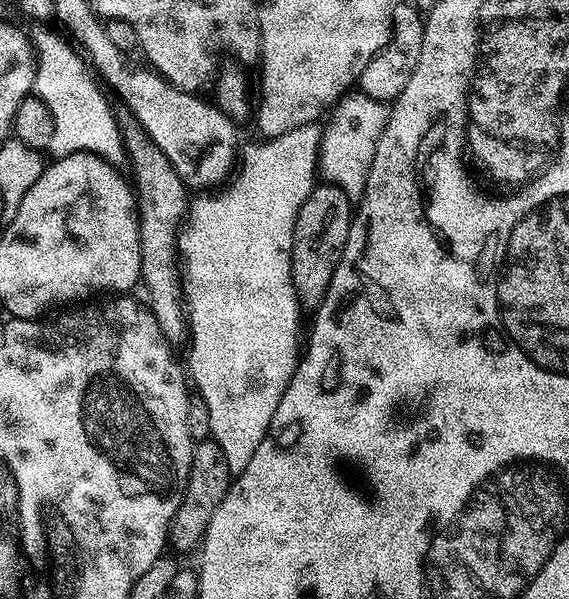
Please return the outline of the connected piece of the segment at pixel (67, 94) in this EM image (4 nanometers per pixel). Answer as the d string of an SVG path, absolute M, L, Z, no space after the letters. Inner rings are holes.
M68 40L54 42L54 46L47 45L47 51L38 53L32 92L40 97L53 117L53 134L48 148L50 154L66 157L72 153L93 153L110 163L120 162L124 153L126 156L127 145L125 149L121 142L121 129L105 98L106 90L91 72L86 58Z

